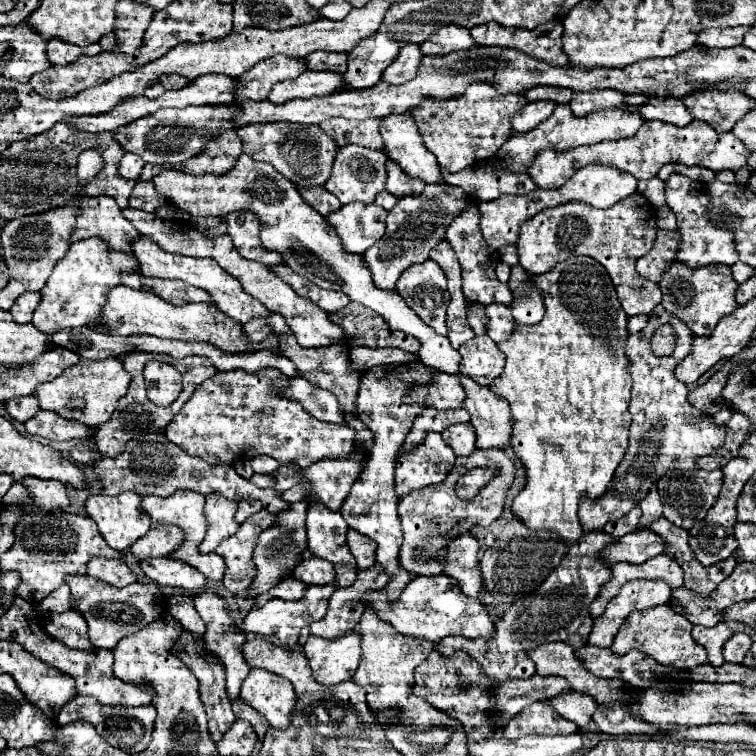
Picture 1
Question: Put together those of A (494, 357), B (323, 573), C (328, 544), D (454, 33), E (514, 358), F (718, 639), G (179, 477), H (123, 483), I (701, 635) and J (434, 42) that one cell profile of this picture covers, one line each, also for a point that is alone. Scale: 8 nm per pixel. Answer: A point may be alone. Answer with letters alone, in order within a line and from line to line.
A
B
C
D J
E
F I
G H

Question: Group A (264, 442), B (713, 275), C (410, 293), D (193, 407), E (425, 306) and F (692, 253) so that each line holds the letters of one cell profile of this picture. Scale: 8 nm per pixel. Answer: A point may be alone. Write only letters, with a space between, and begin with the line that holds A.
A D
B
C E
F

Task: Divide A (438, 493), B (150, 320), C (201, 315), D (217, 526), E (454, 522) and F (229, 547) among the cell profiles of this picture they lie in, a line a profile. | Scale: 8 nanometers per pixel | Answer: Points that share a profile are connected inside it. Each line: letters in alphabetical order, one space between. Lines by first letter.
A E
B C
D
F

